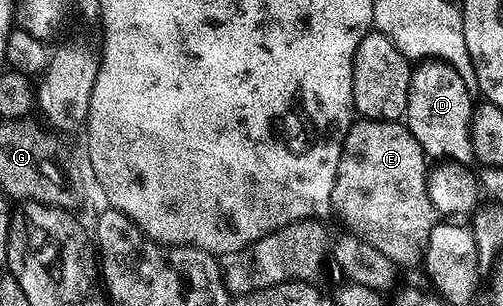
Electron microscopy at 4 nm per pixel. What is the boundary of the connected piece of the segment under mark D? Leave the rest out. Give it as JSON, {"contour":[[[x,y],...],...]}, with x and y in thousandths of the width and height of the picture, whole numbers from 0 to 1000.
{"contour":[[[843,193],[819,222],[805,405],[829,467],[837,467],[851,516],[895,520],[915,533],[938,523],[938,366],[940,310],[924,297],[924,268],[899,212],[883,199]]]}

